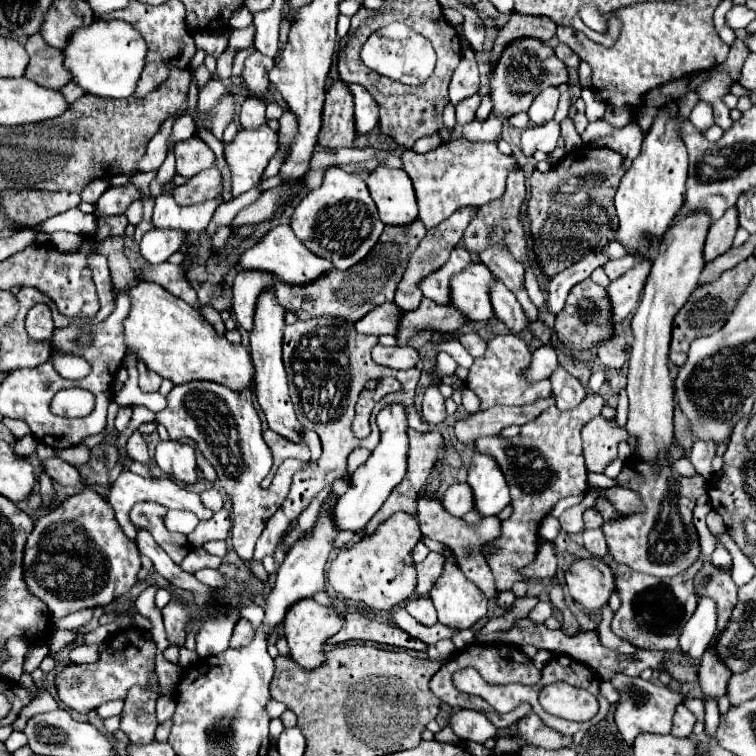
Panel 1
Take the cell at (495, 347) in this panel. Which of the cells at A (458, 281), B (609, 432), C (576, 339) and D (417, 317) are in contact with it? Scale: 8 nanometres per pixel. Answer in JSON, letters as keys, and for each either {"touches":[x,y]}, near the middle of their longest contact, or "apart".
{"A":"apart","B":"apart","C":"apart","D":"apart"}

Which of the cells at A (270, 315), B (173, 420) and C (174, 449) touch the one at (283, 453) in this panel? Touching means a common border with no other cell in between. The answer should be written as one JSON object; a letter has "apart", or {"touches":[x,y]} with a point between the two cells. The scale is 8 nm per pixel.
{"A":{"touches":[293,441]},"B":{"touches":[271,463]},"C":"apart"}

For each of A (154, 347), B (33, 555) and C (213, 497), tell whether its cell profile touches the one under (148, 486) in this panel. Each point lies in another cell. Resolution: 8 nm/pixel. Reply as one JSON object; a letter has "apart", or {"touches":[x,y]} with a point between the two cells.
{"A":"apart","B":{"touches":[118,523]},"C":{"touches":[204,505]}}

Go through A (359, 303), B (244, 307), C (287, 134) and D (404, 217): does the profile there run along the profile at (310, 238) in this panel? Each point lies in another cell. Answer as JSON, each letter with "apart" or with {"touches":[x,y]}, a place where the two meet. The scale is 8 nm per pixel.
{"A":{"touches":[365,256]},"B":"apart","C":"apart","D":{"touches":[374,202]}}

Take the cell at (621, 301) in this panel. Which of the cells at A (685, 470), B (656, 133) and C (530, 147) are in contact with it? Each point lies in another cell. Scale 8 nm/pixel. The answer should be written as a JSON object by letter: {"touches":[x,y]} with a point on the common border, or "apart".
{"A":"apart","B":{"touches":[644,260]},"C":"apart"}

